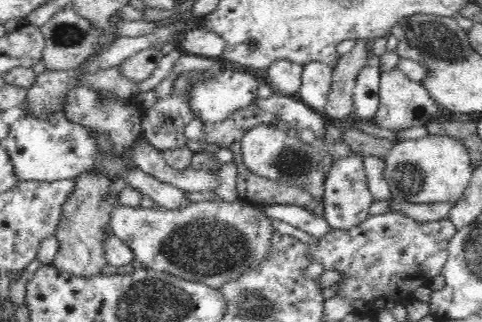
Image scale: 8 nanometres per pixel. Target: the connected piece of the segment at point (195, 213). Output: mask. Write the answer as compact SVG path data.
M207 200L173 210L154 210L151 207L141 208L131 203L120 203L111 211L109 228L119 240L129 246L137 265L219 289L229 280L237 280L243 272L256 269L268 258L274 232L271 220L256 204L242 200Z

